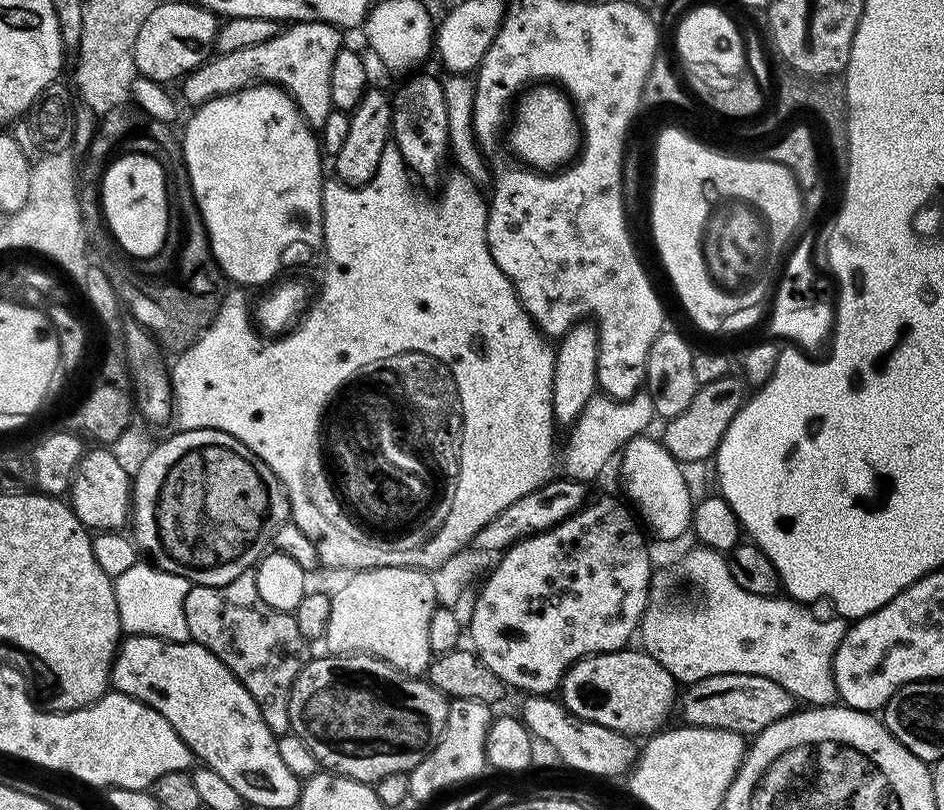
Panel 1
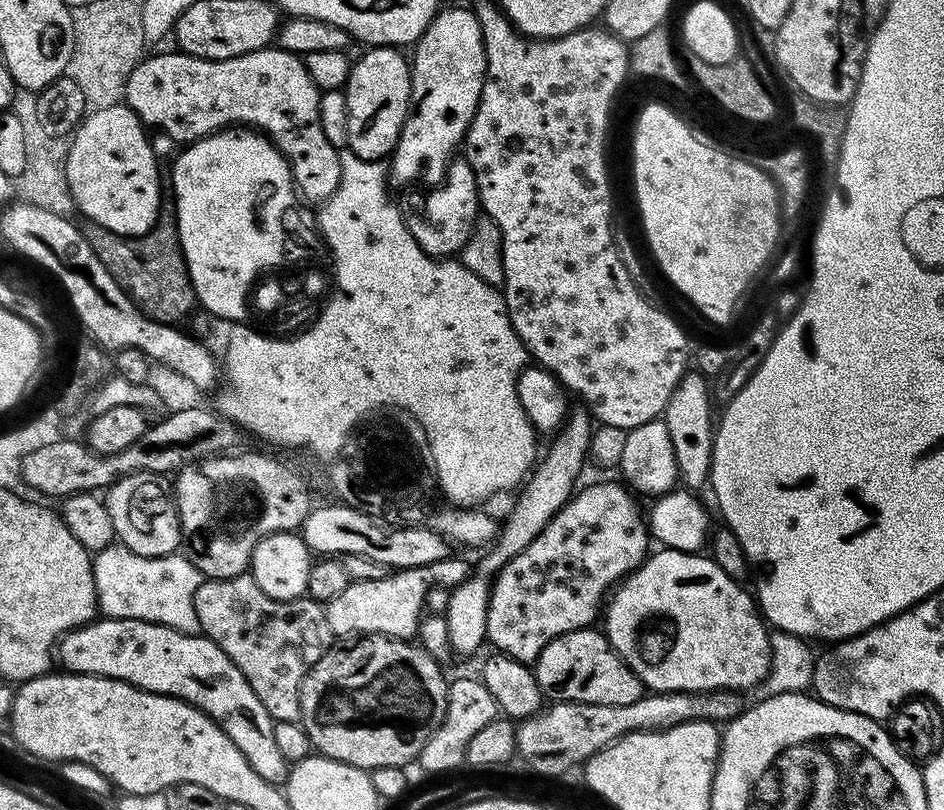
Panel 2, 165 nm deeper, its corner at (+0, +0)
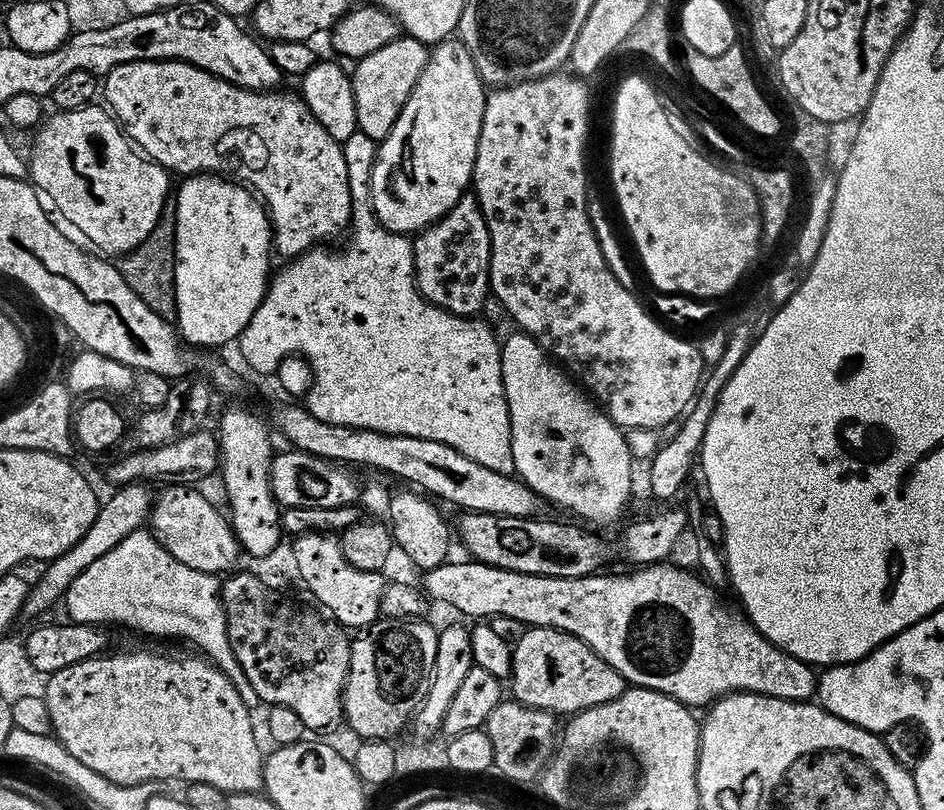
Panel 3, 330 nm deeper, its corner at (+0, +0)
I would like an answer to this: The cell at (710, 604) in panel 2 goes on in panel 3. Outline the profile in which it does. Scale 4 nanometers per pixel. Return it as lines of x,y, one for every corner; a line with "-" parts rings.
447,560
438,567
421,573
421,580
418,580
421,589
431,601
442,602
466,616
476,616
472,618
489,618
494,615
506,615
511,619
520,621
524,626
539,628
560,629
563,632
574,634
587,643
596,654
598,654
610,666
614,666
624,680
635,687
653,689
656,692
666,693
691,708
702,708
711,705
721,696
731,695
734,692
750,692
760,696
782,698
792,701
809,701
816,692
816,681
818,679
815,669
805,663
804,660
794,658
790,653
782,651
774,646
762,633
760,633
748,618
737,609
727,611
722,605
717,604
717,593
710,585
697,573
690,573
682,568
672,565
672,562
661,562
658,564
643,565
632,570
630,574
606,574
604,572
592,573
589,576
579,576
578,578
566,578
565,576
546,576
522,574
518,571
508,571
505,568
492,567
480,561
465,560
466,562
453,562

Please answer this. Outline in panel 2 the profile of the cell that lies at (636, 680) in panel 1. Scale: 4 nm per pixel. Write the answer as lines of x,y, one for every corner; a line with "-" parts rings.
579,628
551,640
534,661
536,685
552,702
590,702
598,706
630,706
645,695
638,675
612,648
603,631

